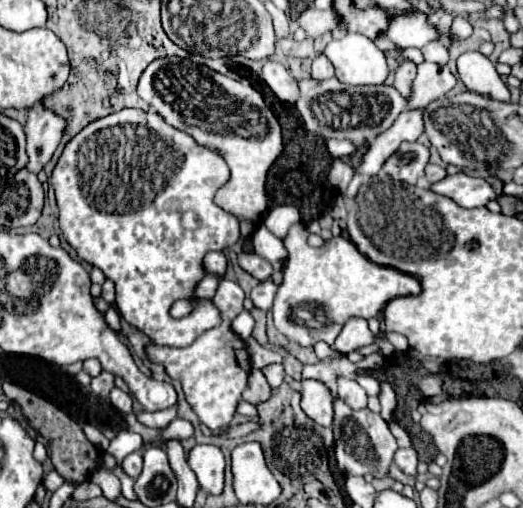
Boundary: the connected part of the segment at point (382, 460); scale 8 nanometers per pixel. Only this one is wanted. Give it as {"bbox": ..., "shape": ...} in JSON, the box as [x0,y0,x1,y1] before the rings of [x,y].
{"bbox":[333,390,397,478],"shape":[[[333,390],[335,398],[335,416],[333,416],[333,432],[335,432],[335,456],[339,470],[347,474],[373,474],[375,478],[387,476],[387,468],[393,462],[393,454],[397,450],[397,442],[393,434],[389,432],[387,422],[381,418],[381,414],[371,412],[369,408],[351,410]]]}

